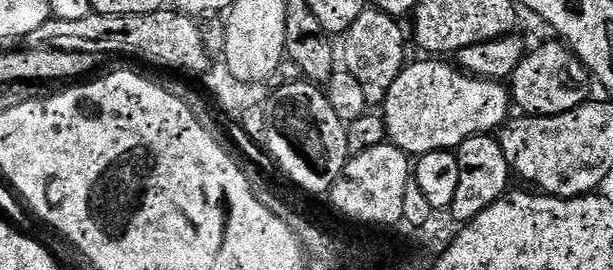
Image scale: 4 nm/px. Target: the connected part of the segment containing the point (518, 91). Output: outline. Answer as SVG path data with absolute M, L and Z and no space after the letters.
M553 39L550 45L526 52L511 76L511 97L526 114L535 117L563 115L590 100L591 72L566 44Z

